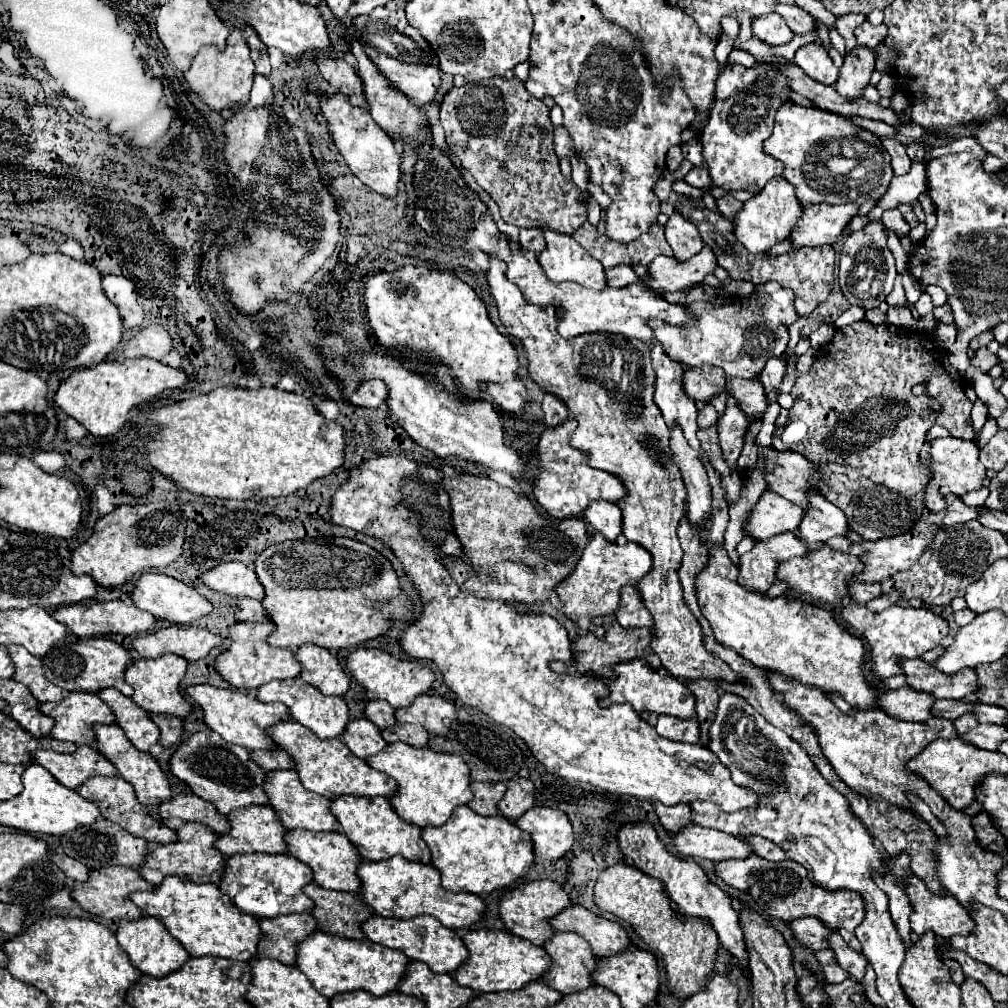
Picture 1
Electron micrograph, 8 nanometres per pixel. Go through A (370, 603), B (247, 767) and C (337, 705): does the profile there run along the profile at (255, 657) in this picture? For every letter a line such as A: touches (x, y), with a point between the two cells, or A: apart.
A: touches (271, 643)
B: apart
C: touches (278, 679)

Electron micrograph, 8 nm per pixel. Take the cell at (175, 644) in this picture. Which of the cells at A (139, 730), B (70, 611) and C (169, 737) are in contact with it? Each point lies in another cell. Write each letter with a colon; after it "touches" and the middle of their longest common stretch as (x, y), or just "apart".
A: apart
B: touches (144, 634)
C: apart

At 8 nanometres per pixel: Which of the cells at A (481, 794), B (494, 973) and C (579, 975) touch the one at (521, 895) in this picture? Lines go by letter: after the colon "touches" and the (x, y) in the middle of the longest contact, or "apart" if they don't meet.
A: apart
B: touches (523, 938)
C: touches (550, 938)

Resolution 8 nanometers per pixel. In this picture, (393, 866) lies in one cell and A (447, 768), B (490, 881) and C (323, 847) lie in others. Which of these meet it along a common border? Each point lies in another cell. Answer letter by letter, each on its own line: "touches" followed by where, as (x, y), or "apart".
A: apart
B: touches (449, 889)
C: touches (359, 877)

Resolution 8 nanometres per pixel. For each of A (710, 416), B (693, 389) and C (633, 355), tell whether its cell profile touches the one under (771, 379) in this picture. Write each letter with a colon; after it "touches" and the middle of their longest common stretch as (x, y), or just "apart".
A: apart
B: apart
C: apart

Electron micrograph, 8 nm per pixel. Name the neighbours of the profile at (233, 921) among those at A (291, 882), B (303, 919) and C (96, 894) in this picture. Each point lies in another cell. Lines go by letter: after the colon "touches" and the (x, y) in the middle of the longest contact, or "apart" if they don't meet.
A: touches (224, 893)
B: touches (260, 938)
C: touches (135, 903)

